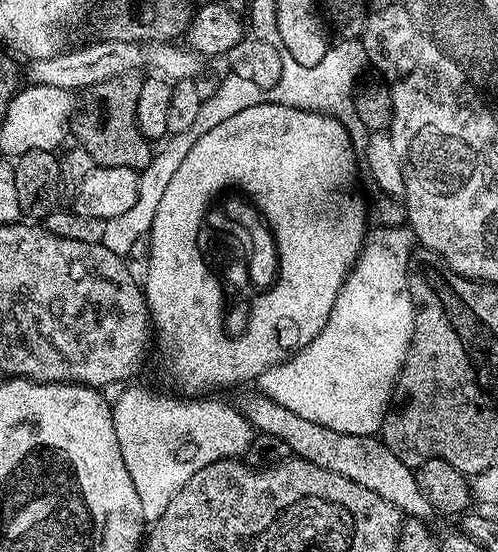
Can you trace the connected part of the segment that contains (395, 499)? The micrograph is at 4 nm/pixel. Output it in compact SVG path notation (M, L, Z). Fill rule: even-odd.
M260 390L243 393L235 407L245 415L250 429L258 433L266 432L287 442L290 453L296 459L311 462L323 470L331 470L343 478L351 478L351 482L359 482L359 486L367 486L367 490L375 490L379 498L391 502L391 506L398 508L406 517L429 518L434 515L431 502L427 502L423 490L419 490L416 471L399 462L399 458L395 458L395 454L391 454L391 450L377 436L339 434L339 430L319 426L319 422L310 422L308 418L299 418L295 410L279 406L279 402Z

